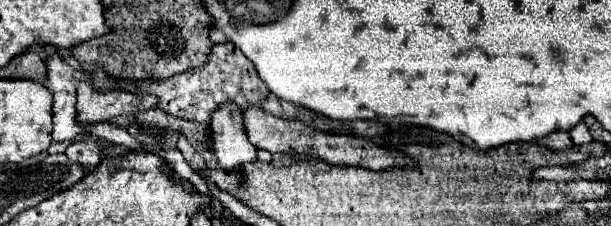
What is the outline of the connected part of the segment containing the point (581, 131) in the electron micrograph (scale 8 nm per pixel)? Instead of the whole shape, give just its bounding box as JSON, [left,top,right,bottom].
[569,121,593,145]

